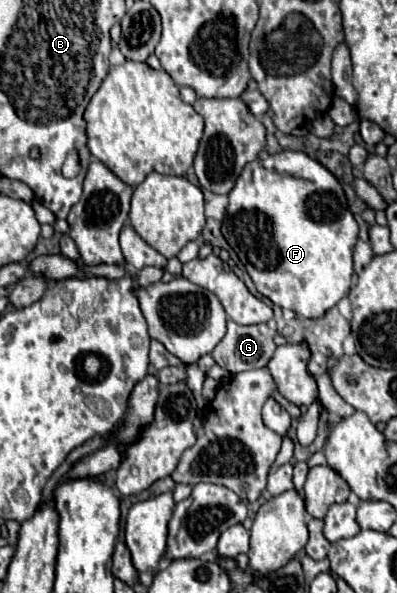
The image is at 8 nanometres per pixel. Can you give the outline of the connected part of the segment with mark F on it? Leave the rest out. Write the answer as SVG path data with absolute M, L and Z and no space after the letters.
M273 154L264 160L256 160L245 165L233 191L229 193L229 207L223 219L223 235L227 243L235 249L237 257L245 265L257 291L263 297L307 319L319 319L331 307L337 307L339 299L342 300L342 305L350 305L349 287L351 290L351 287L357 284L359 275L353 263L353 247L357 241L359 227L357 221L353 219L353 213L347 207L343 187L321 165L315 177L311 181L305 181L299 177L281 175L275 173L273 169L267 169L271 167L271 157Z

